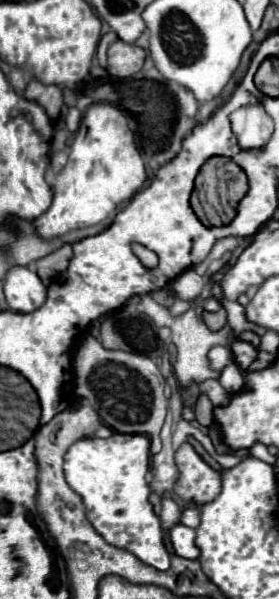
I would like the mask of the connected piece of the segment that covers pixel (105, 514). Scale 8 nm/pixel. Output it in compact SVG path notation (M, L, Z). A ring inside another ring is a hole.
M114 433L108 439L98 439L98 437L80 439L64 455L66 483L72 487L74 493L78 493L82 497L84 507L86 507L86 519L92 523L92 527L98 531L98 535L102 535L106 543L134 553L142 563L146 563L158 571L168 571L170 555L162 543L160 519L154 515L152 505L148 501L148 495L150 495L150 487L146 483L148 471L150 471L150 439L146 435Z

